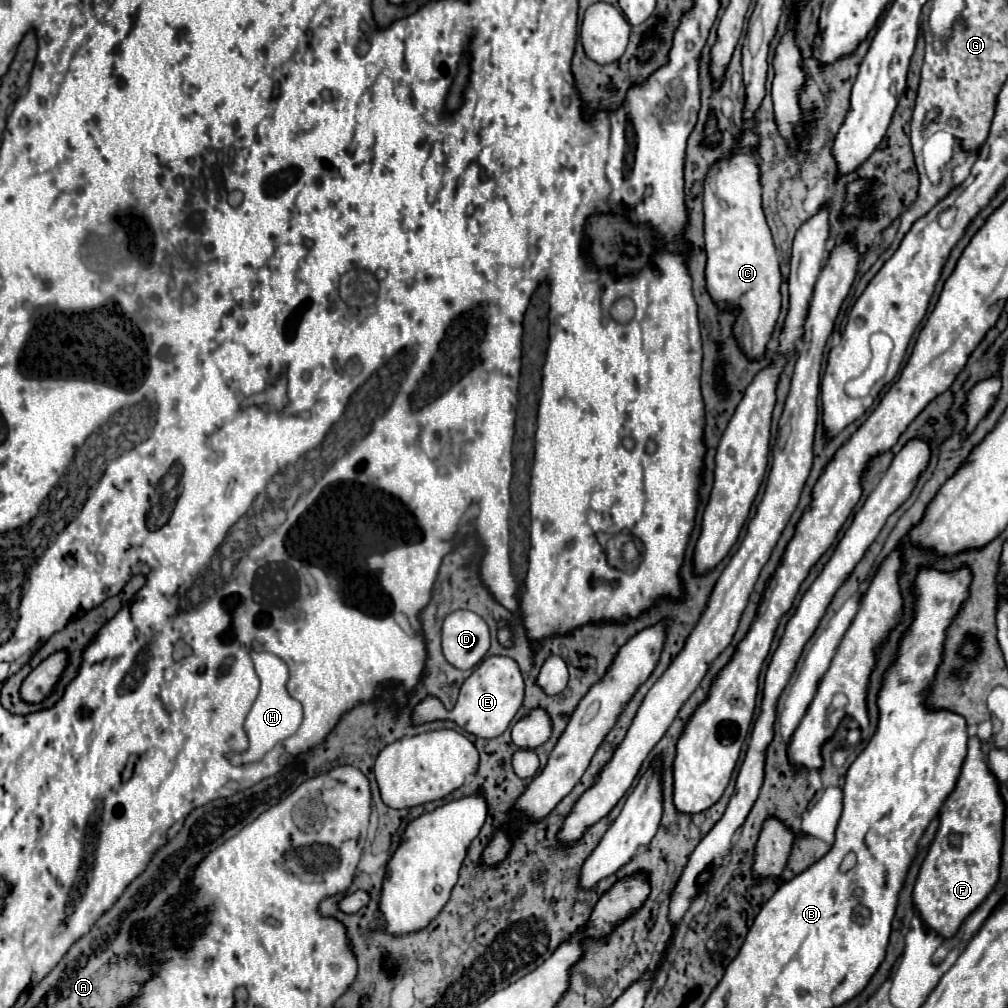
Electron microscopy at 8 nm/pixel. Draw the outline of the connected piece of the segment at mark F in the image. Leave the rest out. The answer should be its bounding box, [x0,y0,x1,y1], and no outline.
[912,736,1006,938]

